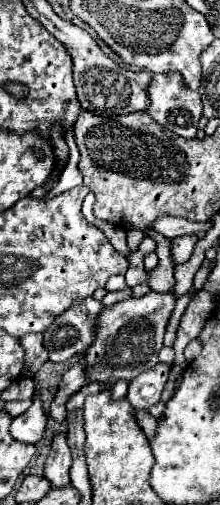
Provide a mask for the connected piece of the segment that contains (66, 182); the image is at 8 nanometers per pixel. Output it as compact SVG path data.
M71 126L67 130L67 134L65 135L65 140L70 149L70 157L65 170L63 170L63 174L61 174L60 182L54 186L51 190L49 190L45 196L43 196L42 200L50 200L51 198L63 193L67 190L70 190L74 187L80 186L83 184L83 176L78 170L78 163L80 154L78 151L78 147L75 143L74 139L74 128Z

